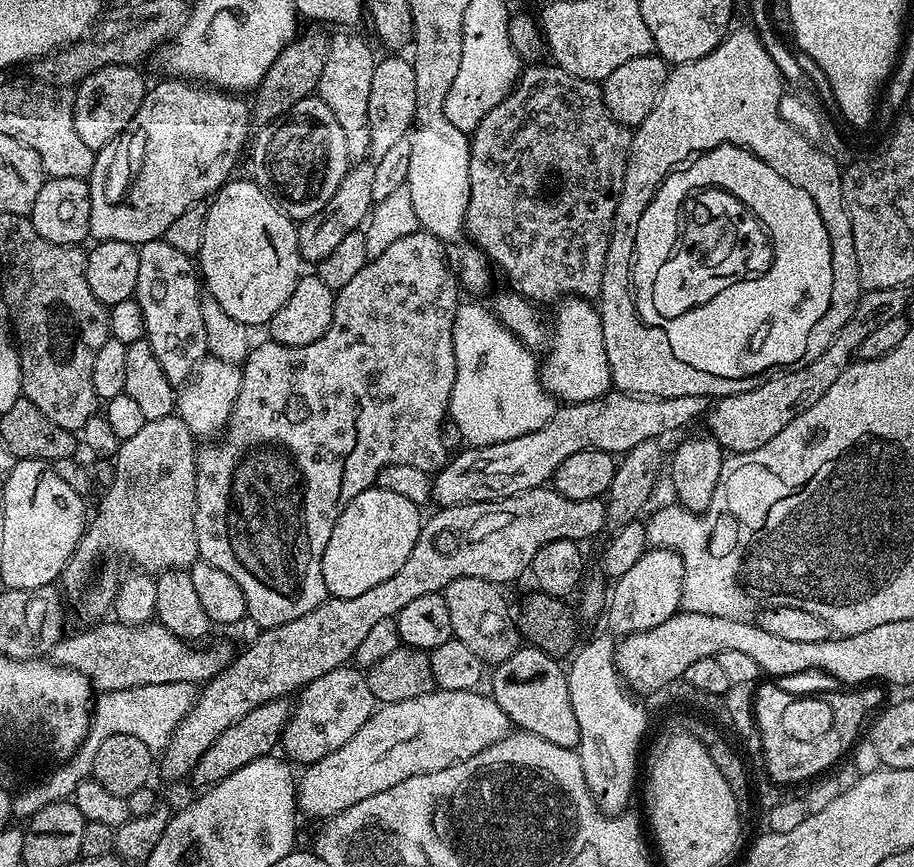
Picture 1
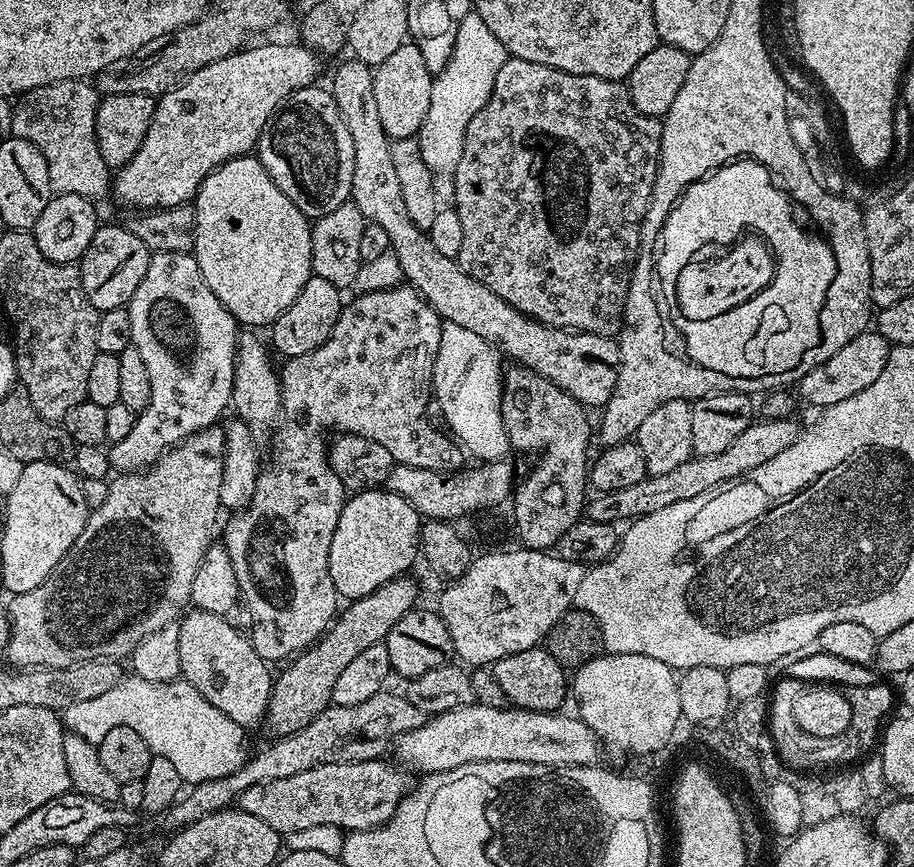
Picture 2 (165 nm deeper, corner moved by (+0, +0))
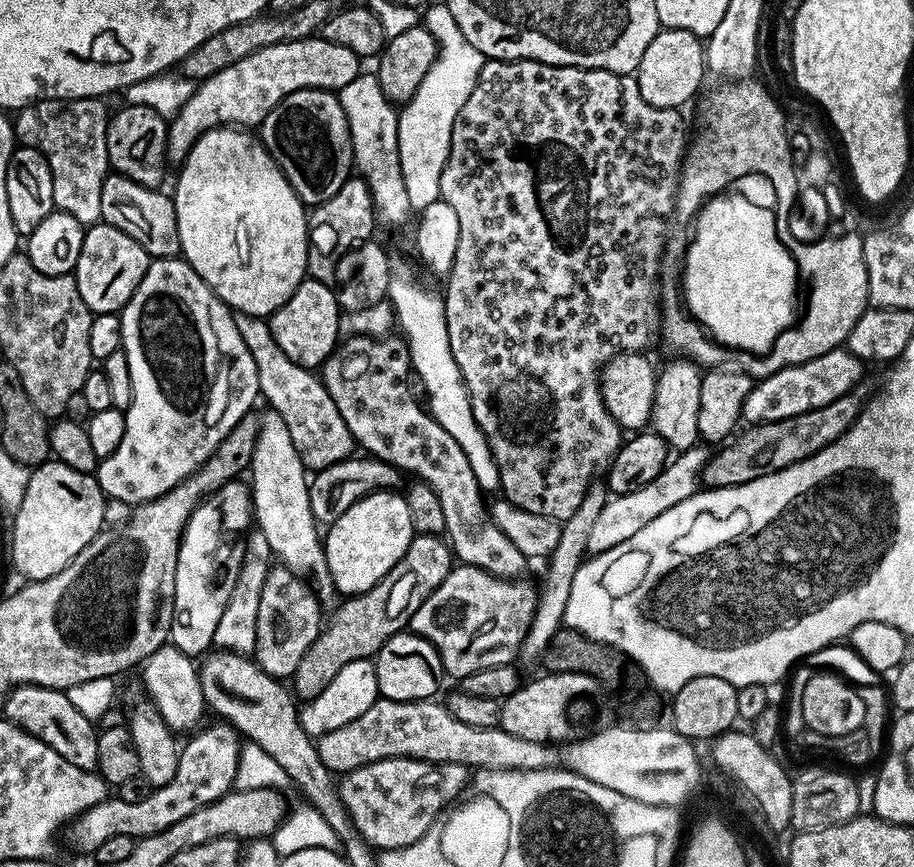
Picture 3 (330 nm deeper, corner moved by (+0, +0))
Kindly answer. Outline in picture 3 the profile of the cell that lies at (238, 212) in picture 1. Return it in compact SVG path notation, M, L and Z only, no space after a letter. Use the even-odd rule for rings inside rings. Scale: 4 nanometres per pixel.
M239 126L212 128L194 142L176 180L180 256L233 313L271 317L308 276L308 217L294 186L264 149L259 135Z

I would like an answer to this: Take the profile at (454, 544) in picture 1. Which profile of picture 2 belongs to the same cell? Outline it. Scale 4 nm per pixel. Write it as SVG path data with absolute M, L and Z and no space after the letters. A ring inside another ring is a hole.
M796 418L757 419L749 424L746 430L742 430L742 434L738 434L734 438L734 442L730 442L730 446L726 446L726 450L722 450L718 454L709 456L694 454L686 462L682 462L682 466L678 466L666 474L647 475L642 482L637 482L634 486L593 495L593 500L592 497L590 500L590 518L594 522L610 525L615 525L616 520L631 522L640 516L654 514L654 510L674 506L674 502L686 502L686 498L709 495L721 486L727 486L732 481L747 476L762 462L768 462L770 458L774 458L774 454L782 454L782 450L786 450L786 446L790 446L790 442L794 442L800 437L801 431L802 424L799 424Z

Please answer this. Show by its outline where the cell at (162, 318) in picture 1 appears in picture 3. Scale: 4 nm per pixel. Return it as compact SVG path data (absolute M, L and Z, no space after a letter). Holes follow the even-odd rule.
M182 258L153 259L149 263L142 282L138 282L138 290L134 290L130 302L126 302L119 317L122 322L122 351L126 354L126 362L130 362L132 397L130 406L123 409L126 418L126 434L122 434L122 442L119 444L118 450L114 450L114 454L99 461L94 475L107 499L121 500L127 504L139 506L174 490L174 486L178 486L186 478L190 478L190 474L194 474L210 459L214 450L218 450L220 443L230 434L230 430L234 430L234 426L238 426L238 422L247 412L253 411L255 404L252 403L260 396L260 383L258 382L258 370L254 366L254 358L250 354L250 350L246 350L246 342L242 342L242 334L238 334L238 326L232 309L216 297L214 290L210 290L210 286L206 286L204 279Z

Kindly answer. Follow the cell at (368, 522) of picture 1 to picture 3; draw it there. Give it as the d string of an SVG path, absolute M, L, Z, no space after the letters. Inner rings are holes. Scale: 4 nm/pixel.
M381 490L354 502L322 536L333 589L344 598L370 590L406 554L413 535L410 506L399 491Z

